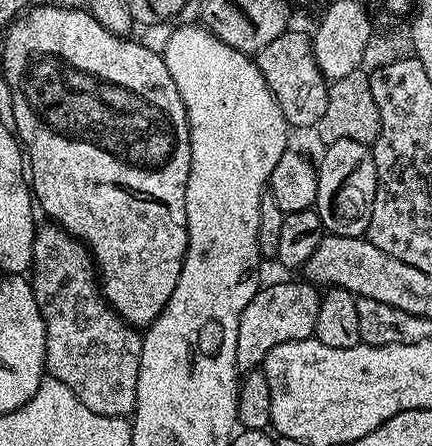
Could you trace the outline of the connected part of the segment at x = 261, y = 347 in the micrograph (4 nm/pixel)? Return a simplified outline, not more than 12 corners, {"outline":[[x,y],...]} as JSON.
{"outline":[[262,286],[239,317],[238,372],[314,338],[322,292]]}

